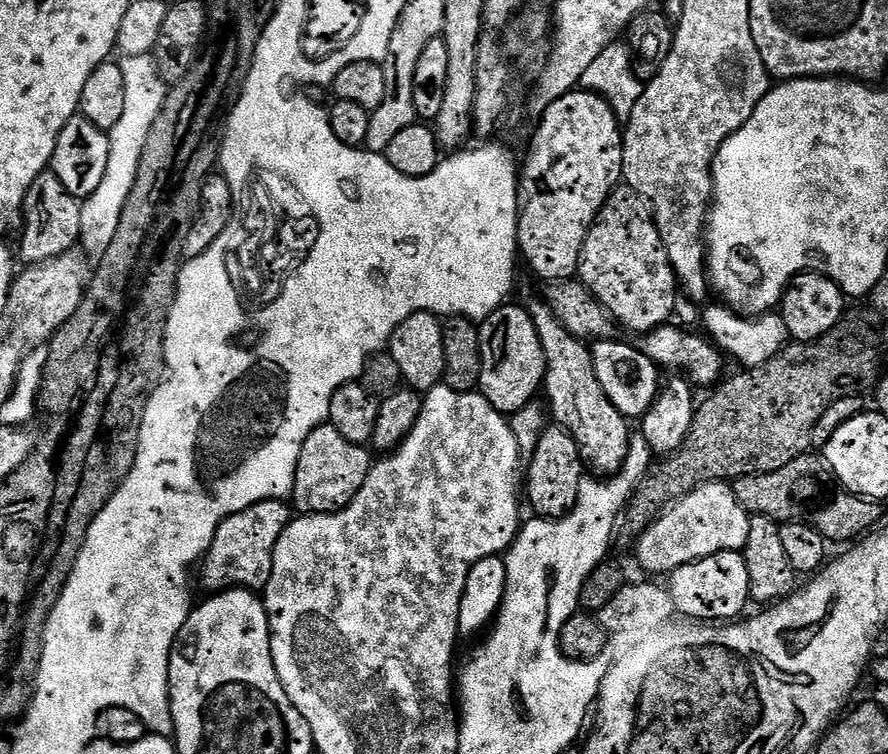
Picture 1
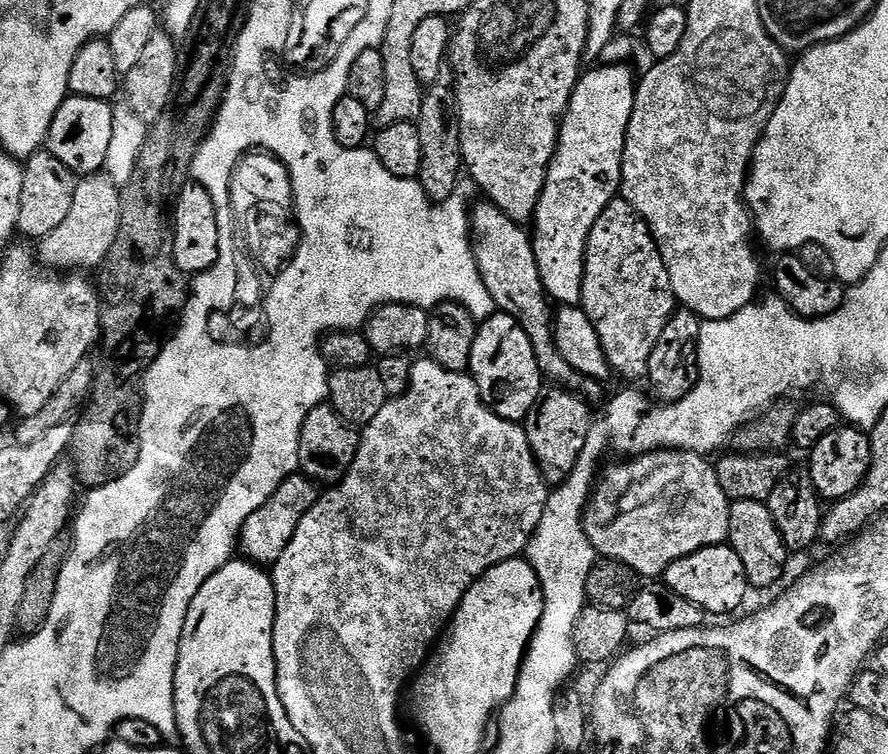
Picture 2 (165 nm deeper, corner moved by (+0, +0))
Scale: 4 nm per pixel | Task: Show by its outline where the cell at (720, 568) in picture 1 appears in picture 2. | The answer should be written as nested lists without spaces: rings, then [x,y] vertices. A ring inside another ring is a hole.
[[[727,543],[715,544],[709,548],[698,550],[686,558],[678,558],[662,577],[663,583],[674,594],[682,594],[690,602],[694,602],[709,617],[724,616],[727,612],[739,613],[744,599],[750,593],[750,585],[746,578],[746,569],[738,559],[738,554]]]

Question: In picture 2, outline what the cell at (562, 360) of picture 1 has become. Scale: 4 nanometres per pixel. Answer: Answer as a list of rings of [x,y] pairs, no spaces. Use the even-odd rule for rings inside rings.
[[[483,203],[471,205],[470,235],[474,258],[478,262],[478,274],[482,274],[486,290],[490,290],[493,305],[501,312],[508,312],[510,318],[517,320],[522,330],[526,330],[526,338],[530,338],[534,346],[534,358],[538,358],[540,371],[547,379],[548,376],[552,379],[549,381],[553,385],[577,393],[589,402],[595,402],[600,396],[601,381],[590,380],[578,374],[578,370],[574,370],[574,366],[570,366],[570,362],[566,362],[566,358],[558,354],[558,346],[552,333],[554,308],[538,274],[531,235],[526,231],[525,225],[511,220],[497,204]]]

